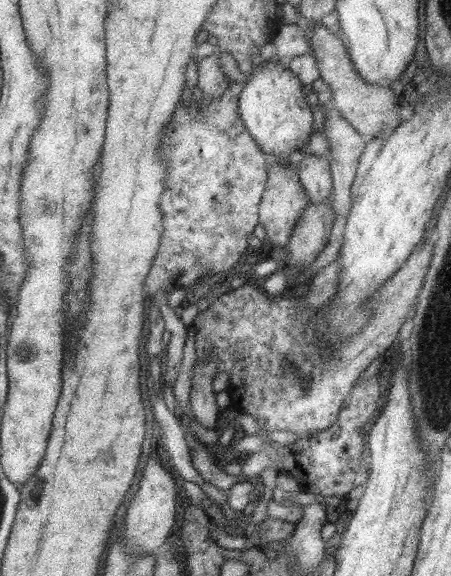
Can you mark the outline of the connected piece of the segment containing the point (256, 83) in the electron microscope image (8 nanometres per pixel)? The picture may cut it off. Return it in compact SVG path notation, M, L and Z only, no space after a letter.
M271 58L248 75L248 79L241 84L239 95L239 113L245 129L257 141L263 153L270 159L281 160L279 165L287 165L290 161L289 153L297 151L301 145L309 143L309 135L313 129L313 111L306 99L304 84L279 59Z

